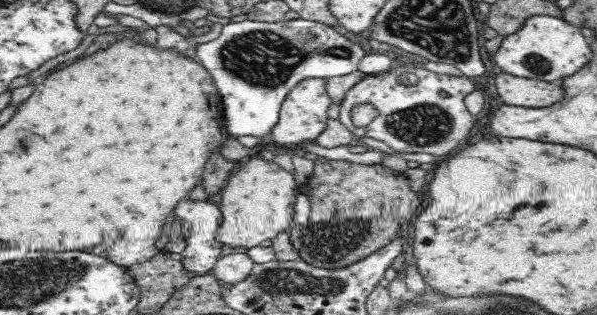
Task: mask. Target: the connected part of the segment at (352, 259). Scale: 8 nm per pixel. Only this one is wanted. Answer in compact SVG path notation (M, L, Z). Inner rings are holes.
M322 158L322 162L314 166L311 178L299 185L299 191L309 198L311 215L305 224L297 224L295 228L287 231L292 248L300 256L300 260L313 269L329 272L352 268L363 262L370 254L387 246L396 235L397 229L415 217L420 206L419 196L413 190L409 178L401 172L387 168L383 162L353 164Z

